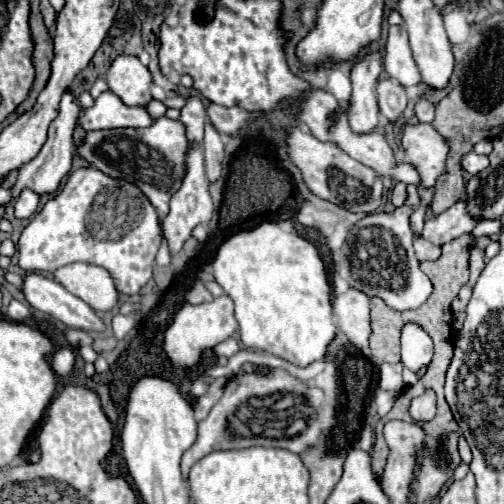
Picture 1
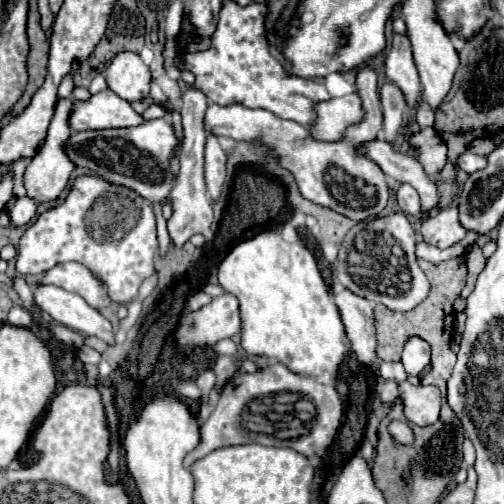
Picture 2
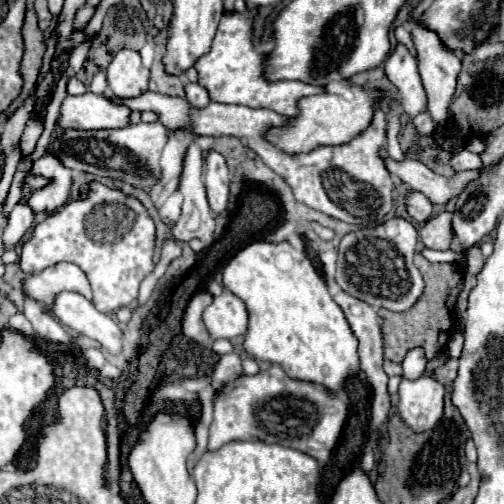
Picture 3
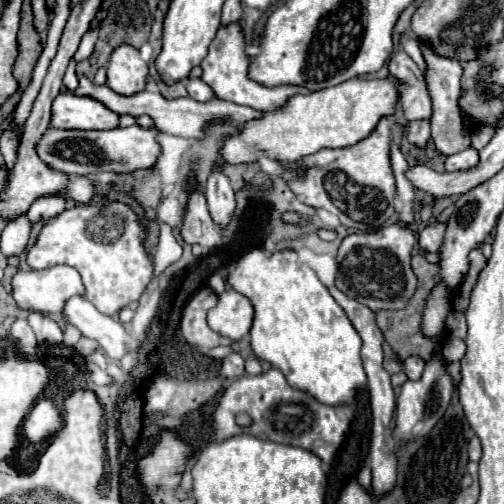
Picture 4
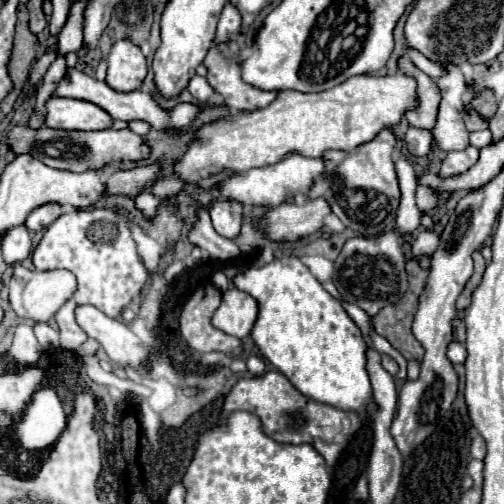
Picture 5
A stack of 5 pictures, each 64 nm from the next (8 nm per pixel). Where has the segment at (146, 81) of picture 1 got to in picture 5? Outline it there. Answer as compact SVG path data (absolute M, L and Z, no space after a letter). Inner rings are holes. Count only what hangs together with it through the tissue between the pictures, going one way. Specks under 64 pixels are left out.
M118 40L108 54L106 84L118 92L132 92L146 78L146 58L130 40Z

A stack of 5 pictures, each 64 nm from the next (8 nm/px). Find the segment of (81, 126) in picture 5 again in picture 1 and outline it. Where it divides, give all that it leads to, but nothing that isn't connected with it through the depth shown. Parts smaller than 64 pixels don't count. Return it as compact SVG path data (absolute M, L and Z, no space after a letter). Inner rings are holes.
M108 90L94 100L92 108L82 110L80 124L88 132L108 128L146 128L148 124L154 124L154 118L146 108L130 108Z

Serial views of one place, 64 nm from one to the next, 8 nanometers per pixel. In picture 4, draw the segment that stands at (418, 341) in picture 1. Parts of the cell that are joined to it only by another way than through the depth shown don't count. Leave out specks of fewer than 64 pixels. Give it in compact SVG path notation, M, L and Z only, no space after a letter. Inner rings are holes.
M408 356L404 360L404 374L408 376L408 380L418 380L424 372L424 360L420 356Z

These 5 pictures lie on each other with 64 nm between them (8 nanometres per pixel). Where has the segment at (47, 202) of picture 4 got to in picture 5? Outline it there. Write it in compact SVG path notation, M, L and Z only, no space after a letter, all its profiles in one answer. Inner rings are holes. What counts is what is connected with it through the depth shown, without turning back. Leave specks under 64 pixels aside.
M44 204L44 208L34 208L26 220L28 230L40 230L46 228L48 224L52 224L58 216L62 214L62 206L60 204Z

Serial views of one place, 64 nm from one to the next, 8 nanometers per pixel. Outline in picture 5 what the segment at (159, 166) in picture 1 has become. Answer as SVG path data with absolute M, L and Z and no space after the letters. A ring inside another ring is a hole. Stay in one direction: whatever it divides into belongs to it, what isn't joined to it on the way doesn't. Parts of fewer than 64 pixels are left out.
M12 128L8 146L16 152L28 152L42 160L50 168L58 170L70 170L70 172L84 172L88 168L104 168L104 166L116 166L122 162L140 162L150 156L150 146L146 144L146 138L132 132L130 128L124 130L100 130L100 132L80 132L80 130L54 130L54 128L40 128L30 130L24 128Z

